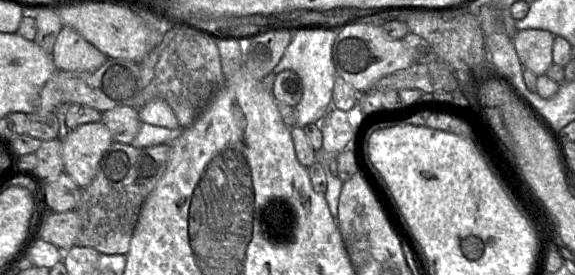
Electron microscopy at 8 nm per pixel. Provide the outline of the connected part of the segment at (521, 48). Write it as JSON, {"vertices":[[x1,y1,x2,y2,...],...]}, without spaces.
{"vertices":[[525,29,518,31,513,44,516,54,524,68,535,75,545,75,553,64,552,48,555,36,542,29]]}

